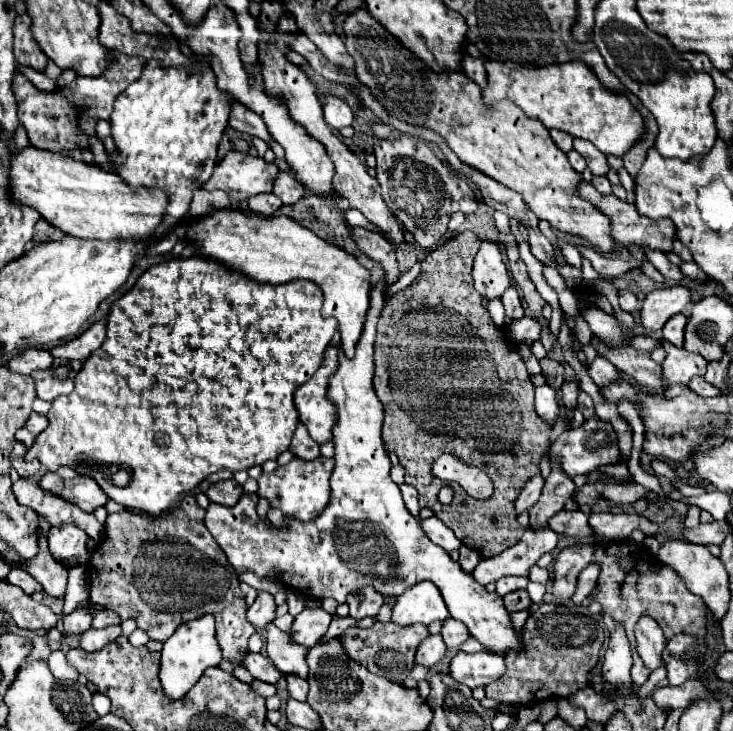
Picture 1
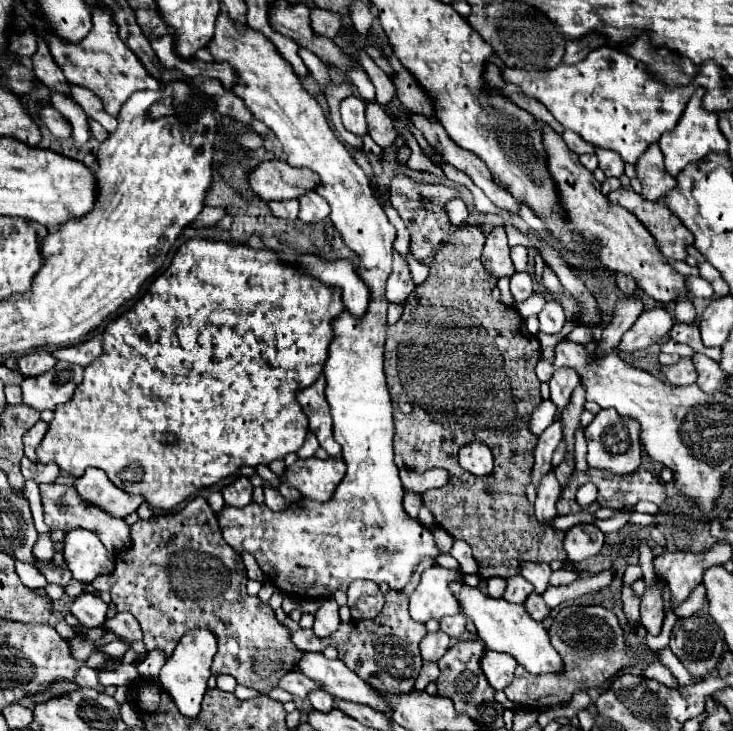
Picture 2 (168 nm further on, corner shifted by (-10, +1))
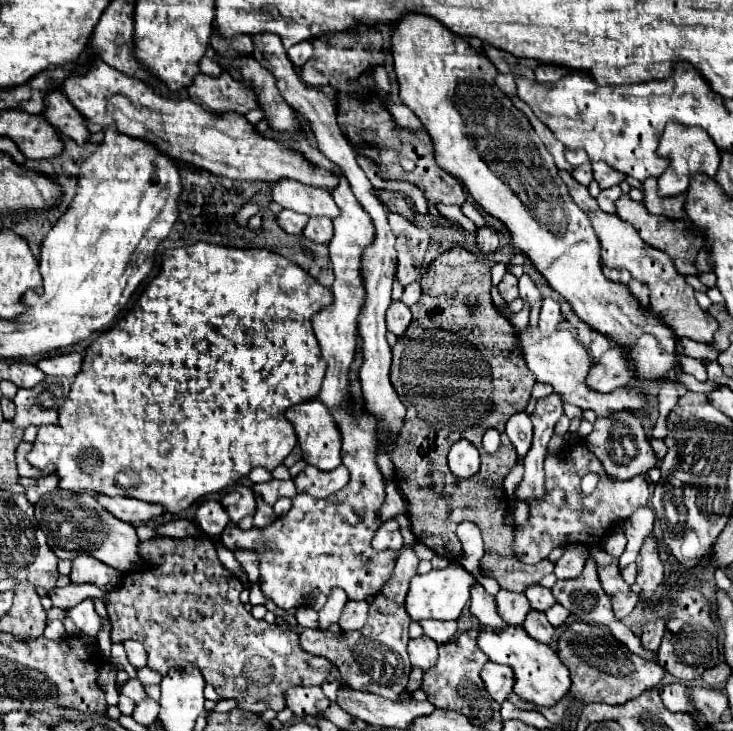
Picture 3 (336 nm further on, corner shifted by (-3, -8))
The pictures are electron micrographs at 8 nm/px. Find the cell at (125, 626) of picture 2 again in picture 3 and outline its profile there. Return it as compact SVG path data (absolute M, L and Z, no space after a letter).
M125 641L125 651L127 651L127 659L135 669L141 669L147 665L147 651L143 649L143 645L139 645L139 641Z

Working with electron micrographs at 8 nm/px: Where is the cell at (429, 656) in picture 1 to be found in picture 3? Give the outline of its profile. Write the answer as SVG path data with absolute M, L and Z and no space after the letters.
M425 635L423 637L417 637L417 639L411 639L409 645L407 645L407 651L409 651L411 663L415 667L429 669L437 661L437 643L431 641Z

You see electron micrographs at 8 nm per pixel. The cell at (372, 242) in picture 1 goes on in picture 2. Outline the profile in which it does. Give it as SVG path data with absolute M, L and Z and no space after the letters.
M398 258L398 272L392 272L392 276L388 278L388 286L386 286L386 298L390 302L398 302L404 304L406 298L414 292L416 284L410 278L410 270L406 266L406 262L402 258Z

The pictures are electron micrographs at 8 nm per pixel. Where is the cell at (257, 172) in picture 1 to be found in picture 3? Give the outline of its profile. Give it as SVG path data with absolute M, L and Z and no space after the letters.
M297 181L273 183L273 201L283 205L285 209L293 209L309 217L339 217L339 207L335 205L327 189L301 185Z

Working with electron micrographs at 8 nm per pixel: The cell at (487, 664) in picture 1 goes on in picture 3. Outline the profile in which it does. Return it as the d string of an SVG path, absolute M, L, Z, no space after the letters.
M487 661L481 669L481 679L489 691L489 695L497 701L497 703L503 703L513 685L515 685L515 677L513 677L513 671L507 667L507 665L497 665L493 661Z

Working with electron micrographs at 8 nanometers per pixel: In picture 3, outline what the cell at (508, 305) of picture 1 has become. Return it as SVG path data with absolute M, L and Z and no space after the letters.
M509 271L505 273L505 277L501 279L501 283L499 283L499 293L501 293L501 297L505 299L505 301L513 301L513 299L517 299L519 297L519 289L517 289L517 277L515 275L511 275Z

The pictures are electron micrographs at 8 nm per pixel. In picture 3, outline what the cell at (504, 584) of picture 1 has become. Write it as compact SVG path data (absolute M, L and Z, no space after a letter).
M499 591L495 595L495 603L497 603L497 611L503 617L503 621L507 621L509 625L523 625L527 613L531 611L529 601L523 593L511 593L511 591Z

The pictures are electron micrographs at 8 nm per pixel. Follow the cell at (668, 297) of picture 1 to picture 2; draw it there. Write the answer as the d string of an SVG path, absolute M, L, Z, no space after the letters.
M656 306L652 310L646 310L634 322L634 326L622 336L618 350L622 350L622 352L644 350L650 344L664 338L670 332L670 328L674 326L674 322L676 322L674 316L664 306Z

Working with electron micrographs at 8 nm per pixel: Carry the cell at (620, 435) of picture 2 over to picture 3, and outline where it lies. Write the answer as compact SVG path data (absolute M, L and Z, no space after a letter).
M617 413L617 415L619 419L623 419L623 425L619 425L611 417L597 417L597 421L593 423L593 431L585 437L585 443L591 449L591 453L603 463L607 475L611 475L613 479L627 481L635 475L647 475L649 469L659 465L659 459L655 457L647 441L645 429L635 413Z

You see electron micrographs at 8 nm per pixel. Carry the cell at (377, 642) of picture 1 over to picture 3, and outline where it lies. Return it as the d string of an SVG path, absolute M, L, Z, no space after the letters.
M405 545L399 561L395 563L395 573L391 573L391 581L387 581L387 585L383 585L383 589L369 603L369 619L361 631L331 633L319 629L303 629L301 647L307 653L329 659L339 669L341 677L349 685L353 685L353 689L369 691L385 699L397 701L401 691L407 687L411 673L411 663L407 655L407 643L409 643L407 629L411 619L407 617L405 611L405 597L409 581L417 573L417 563L419 563L417 555L409 545Z

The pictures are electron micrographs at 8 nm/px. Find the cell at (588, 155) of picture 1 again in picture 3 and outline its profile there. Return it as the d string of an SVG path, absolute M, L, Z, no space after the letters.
M601 161L593 163L593 175L595 175L595 181L599 183L601 189L607 189L607 187L619 185L619 183L625 179L625 175L621 175L619 171L607 167L607 163L601 163Z

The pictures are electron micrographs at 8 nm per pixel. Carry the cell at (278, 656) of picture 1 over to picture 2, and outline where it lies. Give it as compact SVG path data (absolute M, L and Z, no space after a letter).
M304 652L302 658L296 662L296 668L304 676L310 676L310 680L318 682L332 696L358 704L368 704L380 712L388 712L386 700L382 700L370 684L360 680L340 660L328 660L322 652Z

